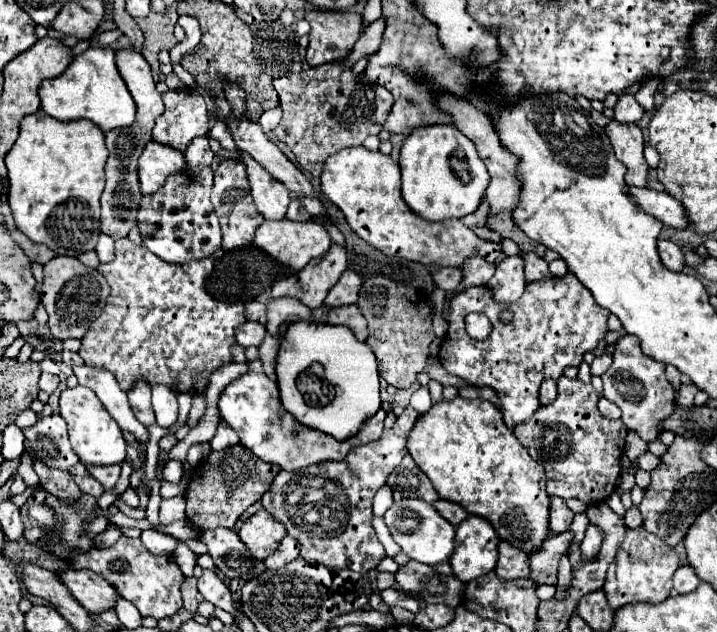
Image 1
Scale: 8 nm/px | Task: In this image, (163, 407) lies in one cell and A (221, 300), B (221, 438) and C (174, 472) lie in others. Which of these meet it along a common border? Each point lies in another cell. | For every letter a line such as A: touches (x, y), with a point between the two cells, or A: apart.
A: touches (165, 387)
B: apart
C: apart

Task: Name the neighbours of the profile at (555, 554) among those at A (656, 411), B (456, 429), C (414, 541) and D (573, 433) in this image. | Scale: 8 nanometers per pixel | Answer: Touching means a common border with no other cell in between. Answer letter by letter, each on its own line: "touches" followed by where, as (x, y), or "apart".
A: apart
B: touches (541, 544)
C: apart
D: apart

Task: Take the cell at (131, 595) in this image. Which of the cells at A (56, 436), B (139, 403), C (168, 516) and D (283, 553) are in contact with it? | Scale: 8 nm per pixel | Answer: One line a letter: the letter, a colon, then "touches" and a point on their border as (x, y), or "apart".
A: apart
B: apart
C: apart
D: apart

